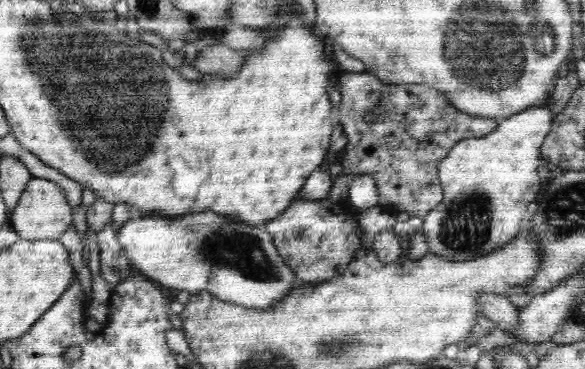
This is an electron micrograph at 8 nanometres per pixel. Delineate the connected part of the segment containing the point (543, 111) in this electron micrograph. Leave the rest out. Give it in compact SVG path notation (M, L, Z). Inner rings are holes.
M548 102L505 118L490 135L456 143L439 164L443 199L420 227L429 252L444 261L466 262L490 254L512 242L522 231L526 208L544 188L538 176L541 146L551 132L555 116Z

